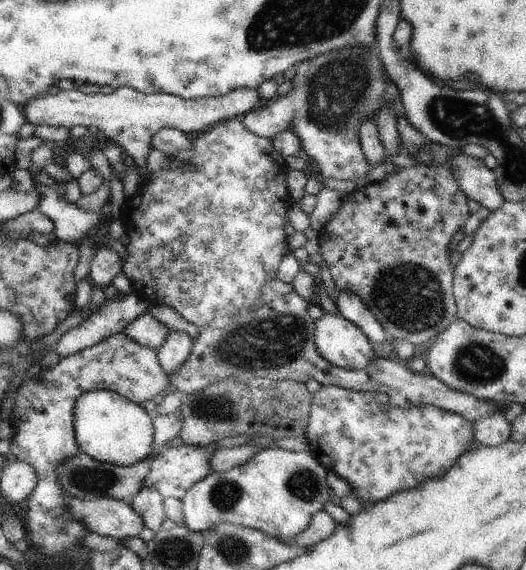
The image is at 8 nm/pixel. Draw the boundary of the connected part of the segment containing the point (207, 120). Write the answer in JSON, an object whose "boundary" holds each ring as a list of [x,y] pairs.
{"boundary":[[[131,87],[115,89],[113,93],[84,94],[82,91],[64,91],[60,89],[57,95],[50,92],[28,101],[24,105],[24,115],[30,123],[36,126],[68,127],[84,125],[91,131],[100,130],[108,140],[116,141],[140,167],[142,182],[148,179],[151,171],[146,167],[146,157],[151,149],[152,137],[160,129],[176,128],[188,136],[202,133],[211,126],[227,120],[241,119],[248,113],[258,109],[265,102],[260,99],[258,89],[238,88],[220,97],[204,96],[185,100],[172,94],[145,94]]]}

